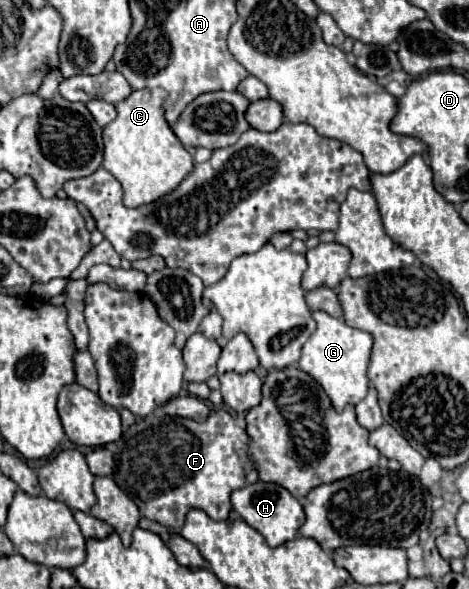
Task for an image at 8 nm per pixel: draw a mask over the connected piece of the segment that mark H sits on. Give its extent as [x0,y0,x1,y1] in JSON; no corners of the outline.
[231,481,305,547]

